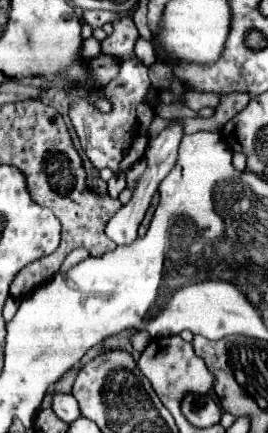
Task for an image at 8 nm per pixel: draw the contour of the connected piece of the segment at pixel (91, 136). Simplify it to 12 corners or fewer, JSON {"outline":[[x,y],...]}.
{"outline":[[132,18],[112,22],[104,54],[120,74],[102,90],[112,112],[70,106],[96,170],[128,170],[144,156],[154,110]]}

